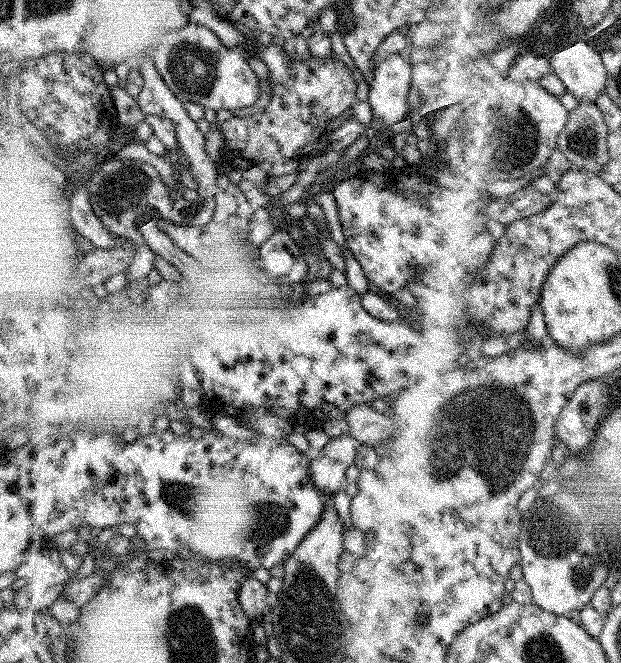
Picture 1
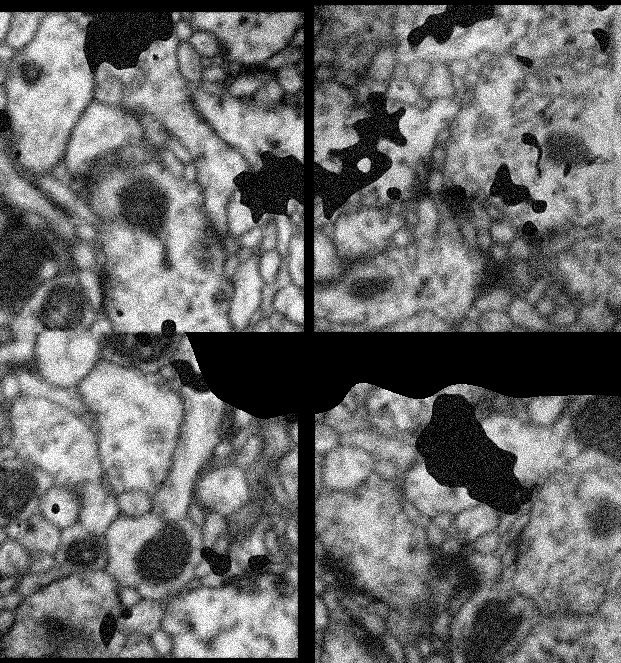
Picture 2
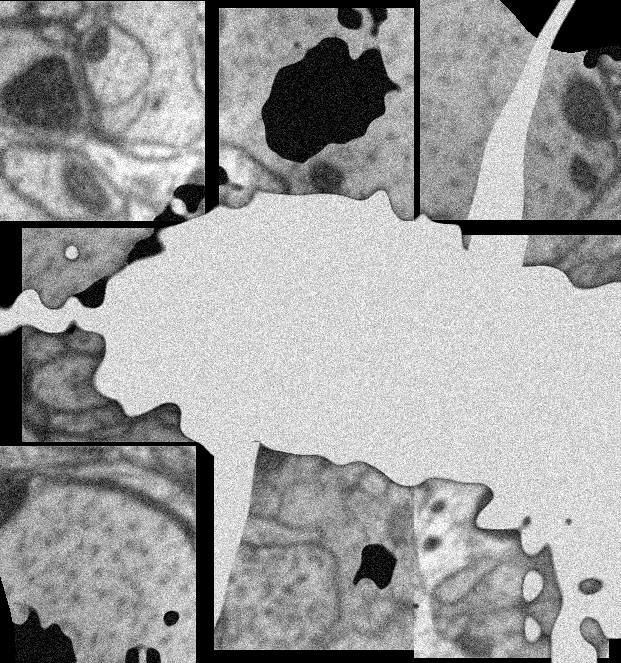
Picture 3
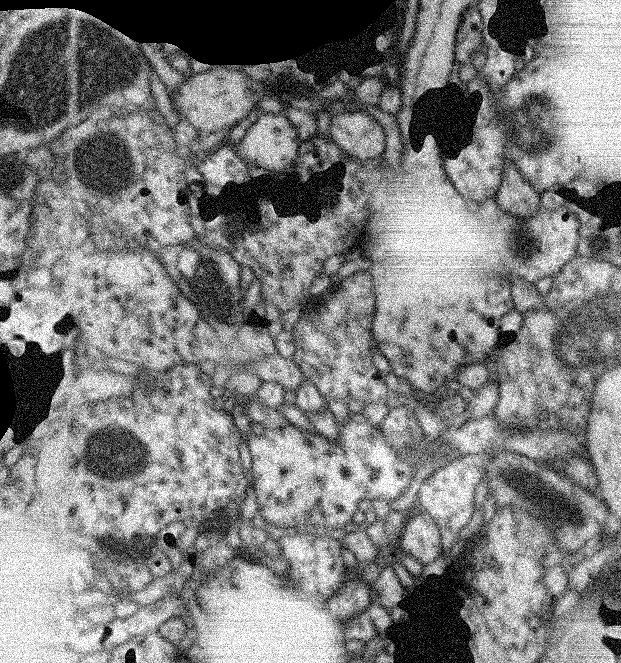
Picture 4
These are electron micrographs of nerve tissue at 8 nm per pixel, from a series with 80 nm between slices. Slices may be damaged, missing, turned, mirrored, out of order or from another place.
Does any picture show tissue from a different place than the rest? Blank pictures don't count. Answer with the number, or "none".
3

